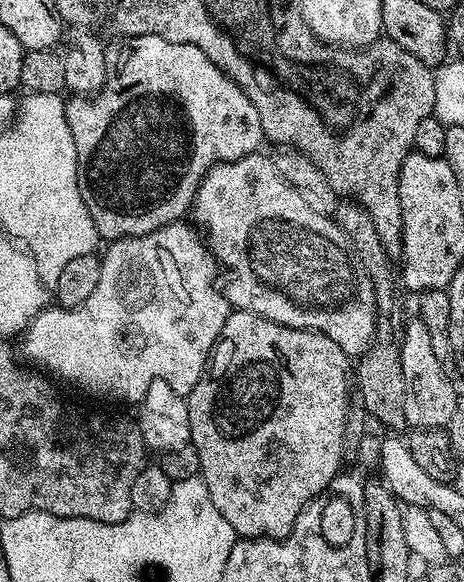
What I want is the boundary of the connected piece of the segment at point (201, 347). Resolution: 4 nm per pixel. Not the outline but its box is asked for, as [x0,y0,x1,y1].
[21,222,233,402]

